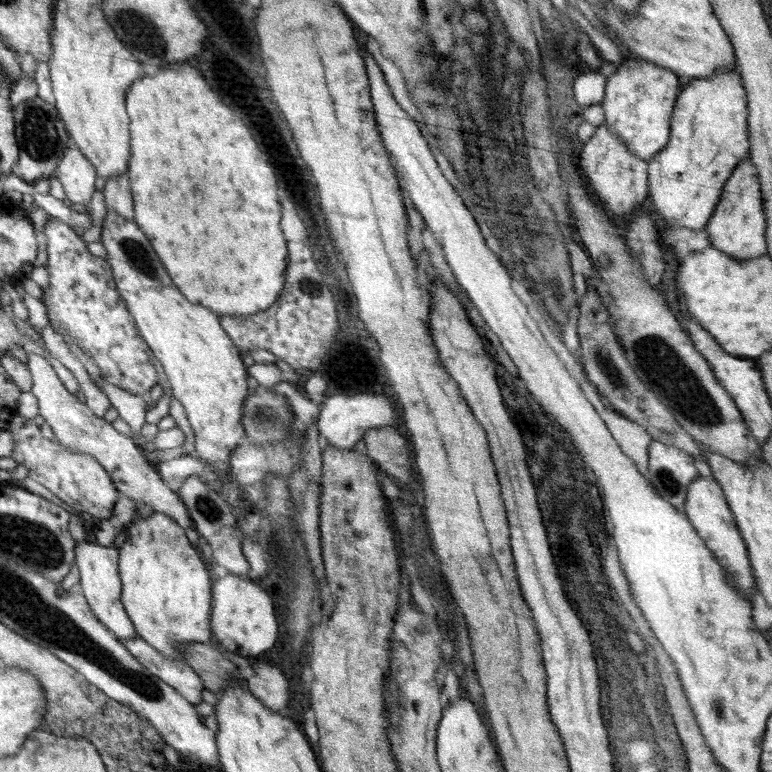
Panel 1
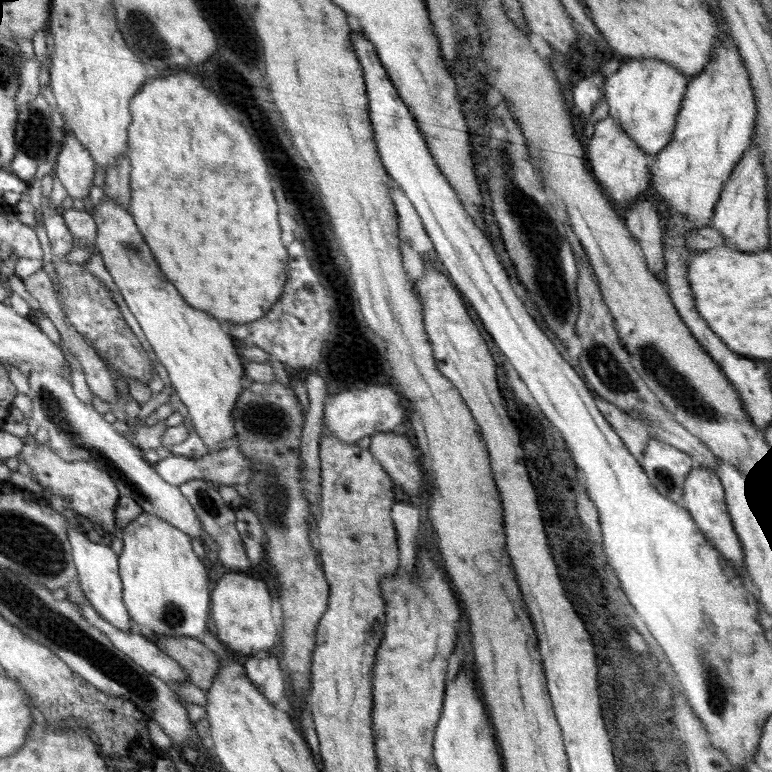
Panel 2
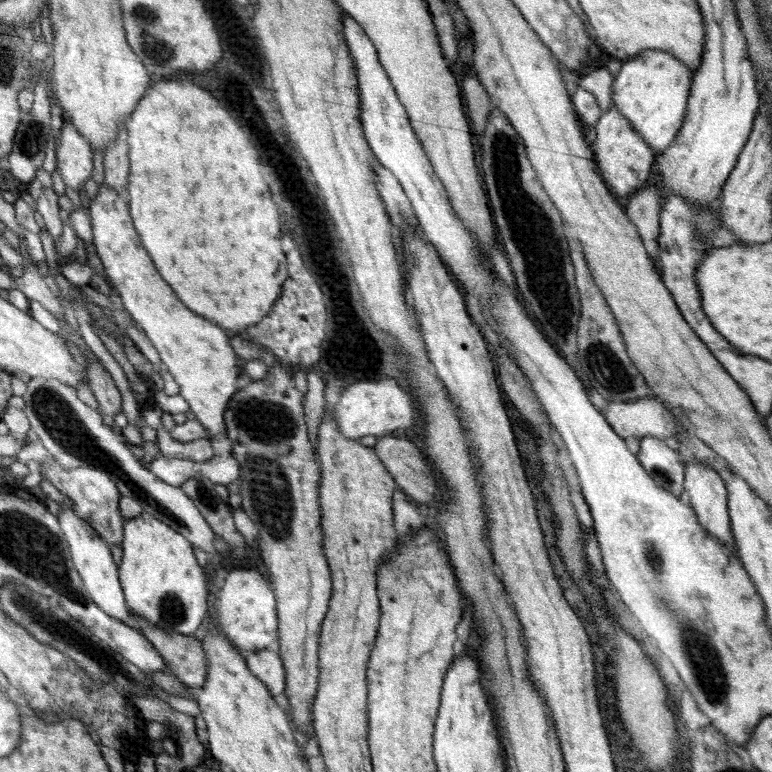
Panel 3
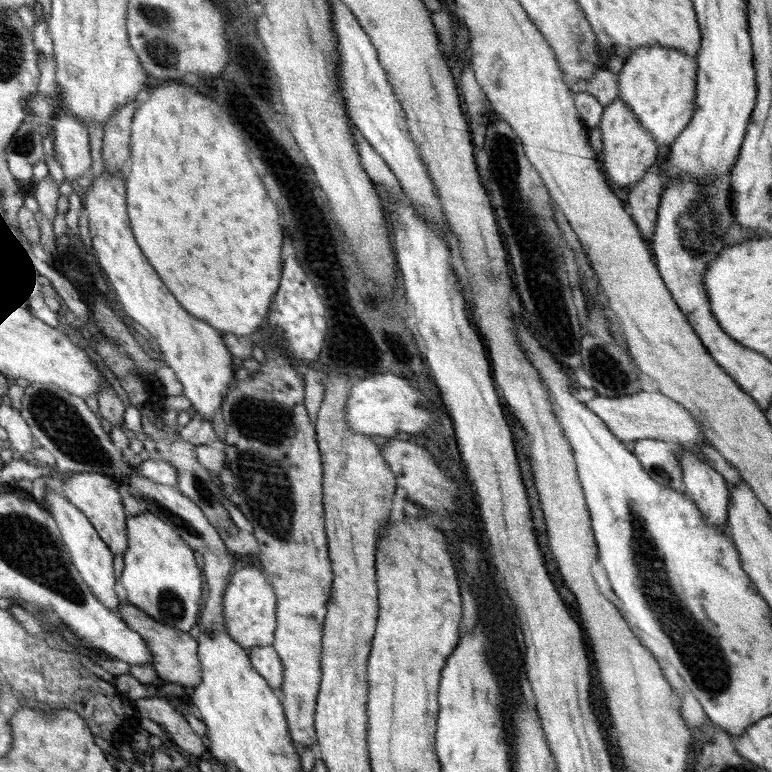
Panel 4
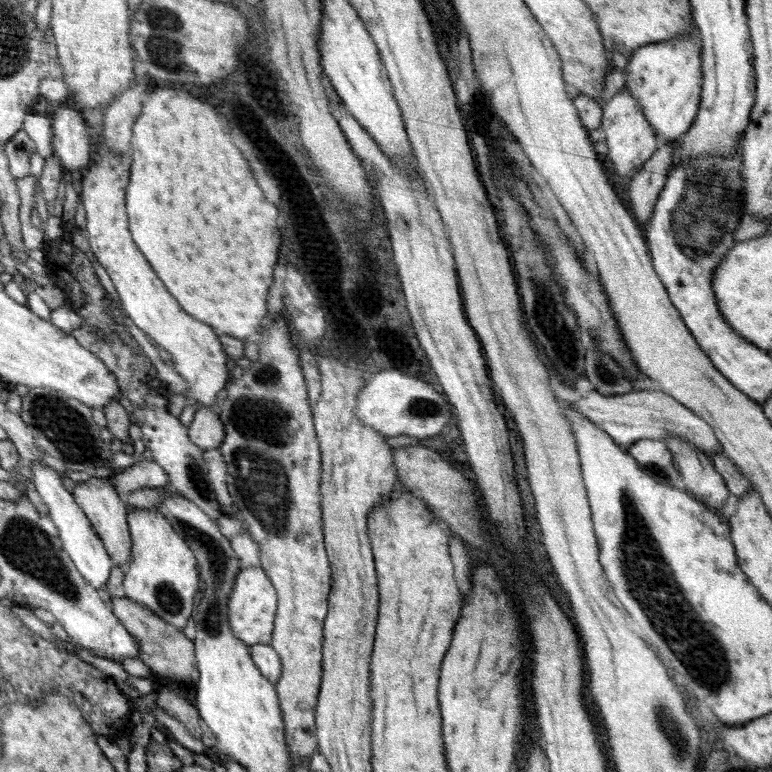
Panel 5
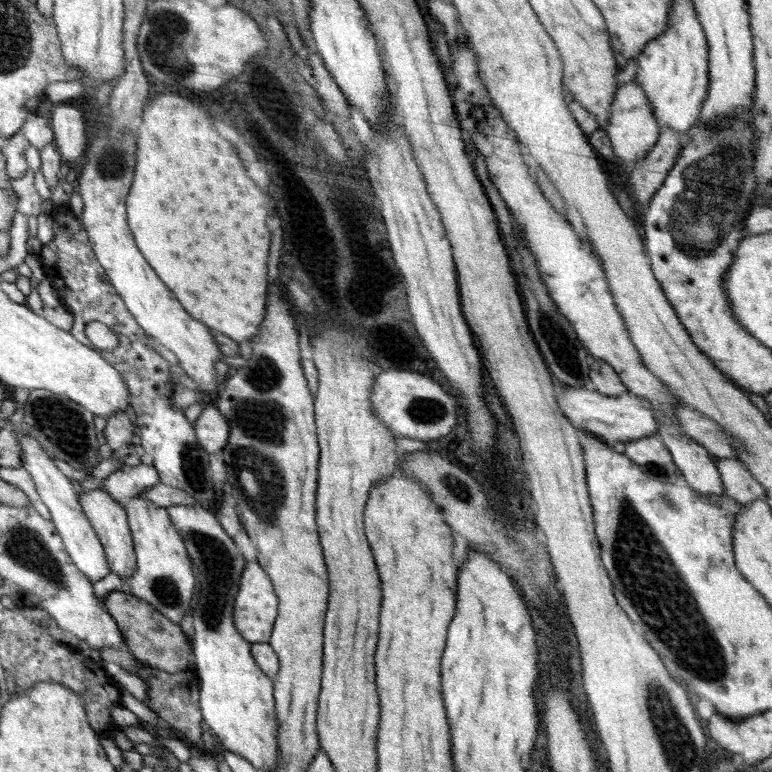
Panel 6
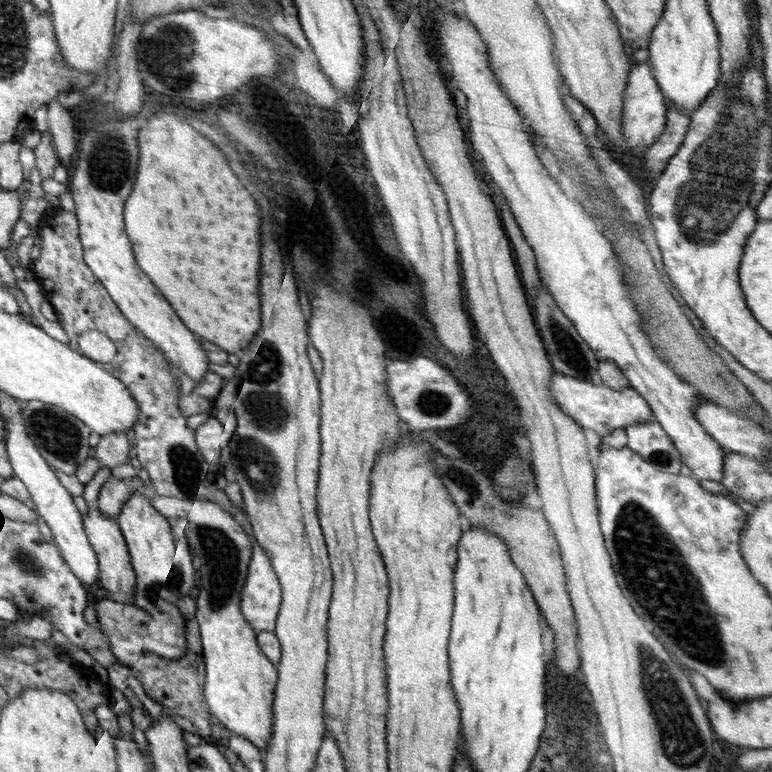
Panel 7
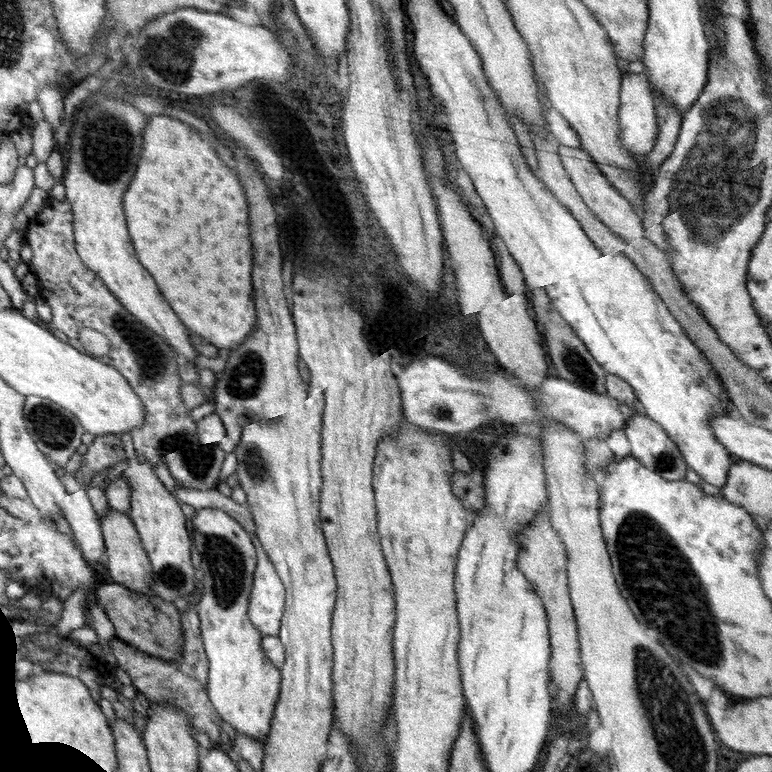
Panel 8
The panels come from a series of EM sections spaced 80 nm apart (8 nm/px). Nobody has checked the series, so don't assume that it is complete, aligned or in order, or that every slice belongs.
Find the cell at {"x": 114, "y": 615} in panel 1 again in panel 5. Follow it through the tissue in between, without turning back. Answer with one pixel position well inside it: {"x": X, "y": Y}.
{"x": 80, "y": 538}

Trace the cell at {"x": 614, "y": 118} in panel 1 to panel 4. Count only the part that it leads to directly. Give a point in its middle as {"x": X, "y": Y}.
{"x": 658, "y": 85}

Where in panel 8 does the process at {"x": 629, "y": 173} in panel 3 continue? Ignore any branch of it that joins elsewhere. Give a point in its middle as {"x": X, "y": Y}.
{"x": 638, "y": 117}

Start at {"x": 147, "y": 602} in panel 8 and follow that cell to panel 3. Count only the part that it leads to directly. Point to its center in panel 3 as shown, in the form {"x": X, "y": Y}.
{"x": 187, "y": 658}

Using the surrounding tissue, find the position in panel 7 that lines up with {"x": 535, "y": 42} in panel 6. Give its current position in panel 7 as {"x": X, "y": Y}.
{"x": 539, "y": 33}

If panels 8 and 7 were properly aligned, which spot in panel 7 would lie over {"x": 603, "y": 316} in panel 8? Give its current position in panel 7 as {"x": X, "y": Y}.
{"x": 599, "y": 311}

